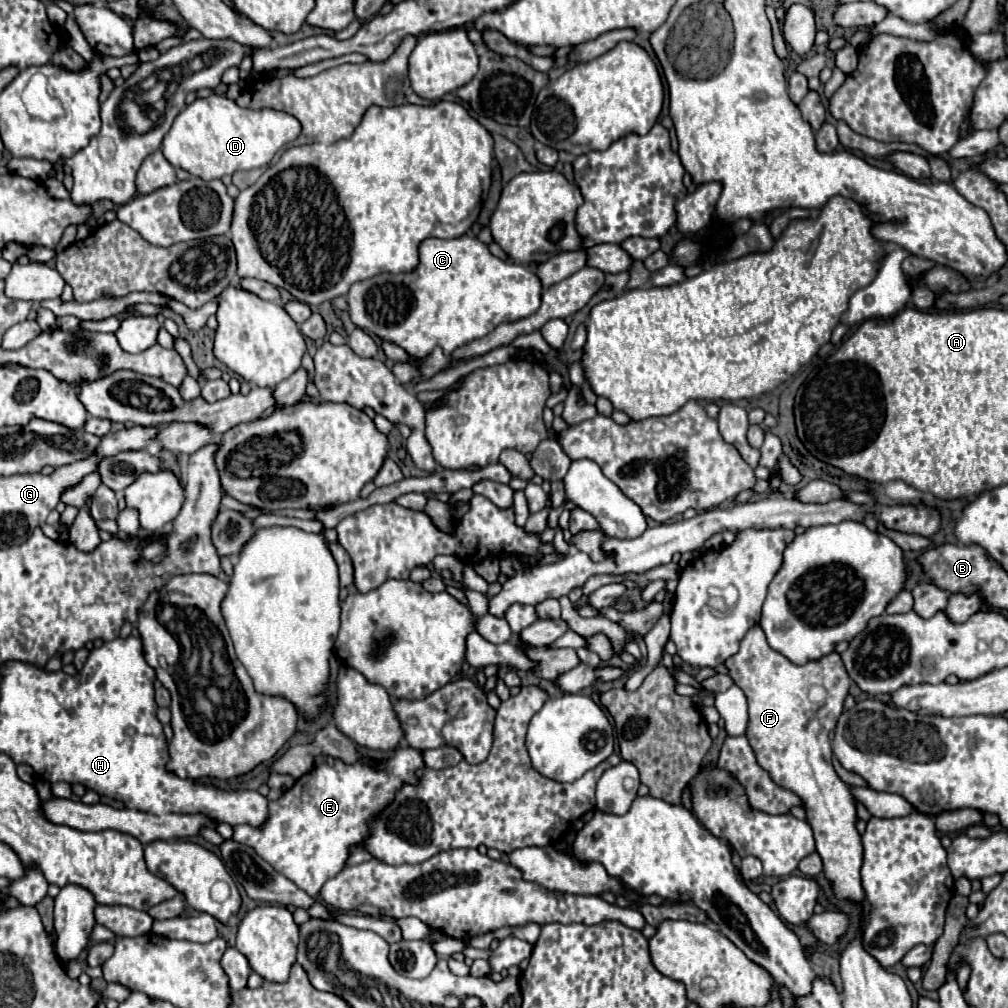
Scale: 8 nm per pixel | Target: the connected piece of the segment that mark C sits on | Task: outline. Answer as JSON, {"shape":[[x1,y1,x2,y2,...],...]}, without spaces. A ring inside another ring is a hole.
{"shape":[[459,236,459,238,451,238,451,240,441,240,441,238,427,238,419,244,419,266,411,272,399,272,399,274,391,274,391,272,383,272,383,274,377,274,373,278,367,278,367,280,361,280,361,282,355,282,347,294,347,304,349,304,349,316,351,316,351,322,383,340,389,340,389,342,395,342,397,346,401,346,409,356,427,356,433,348,441,348,445,354,451,354,455,348,471,342,471,340,477,340,477,338,483,338,487,336,491,330,495,330,497,324,501,322,513,322,513,320,519,320,519,318,527,318,531,316,539,304,541,304,541,282,537,278,535,272,531,272,529,268,525,266,519,266,519,264,511,264,511,262,505,262,501,258,495,258,491,256,489,248,475,236]]}

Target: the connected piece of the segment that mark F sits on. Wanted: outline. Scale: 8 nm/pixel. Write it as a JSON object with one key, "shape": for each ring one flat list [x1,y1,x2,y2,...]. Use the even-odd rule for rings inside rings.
{"shape":[[753,626,743,638,739,652,725,660,725,668,747,696,747,738,757,762,775,782,779,782,779,786,787,786,803,798,817,852,823,858,823,870,833,884,835,896,857,902,863,900,865,894,859,874,863,864,863,844,855,830,855,804,849,786,833,770,829,742,829,732,843,712,843,702,851,686,841,656,831,652,805,666,795,666,767,644,761,626]]}

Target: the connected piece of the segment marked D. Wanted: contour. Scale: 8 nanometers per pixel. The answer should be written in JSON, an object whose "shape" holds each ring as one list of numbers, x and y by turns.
{"shape":[[211,94,209,98,197,98,179,112,171,130,163,138,161,152,173,166,187,170,201,180,215,180,237,170,267,166,275,152,297,138,299,130,299,120,291,114,267,108,241,108,227,96]]}

